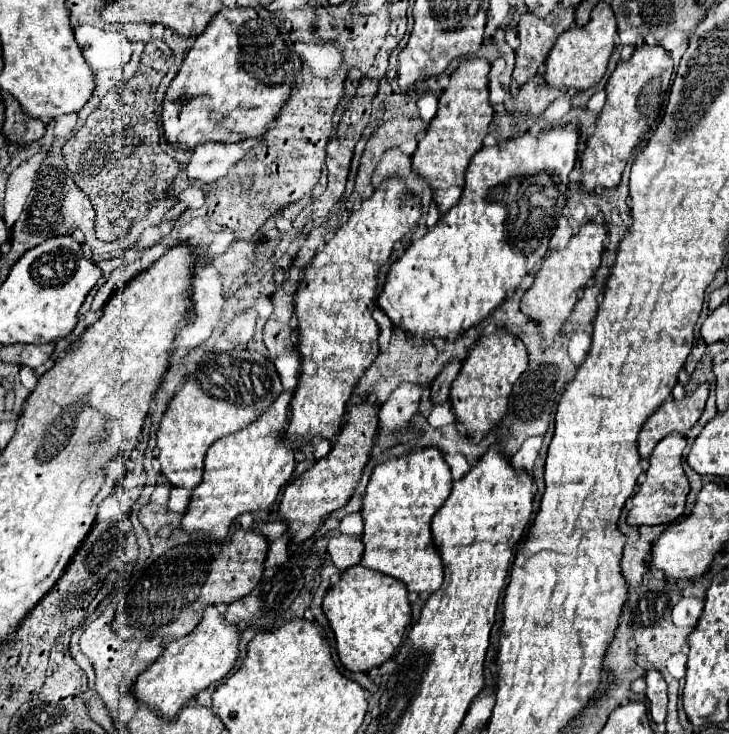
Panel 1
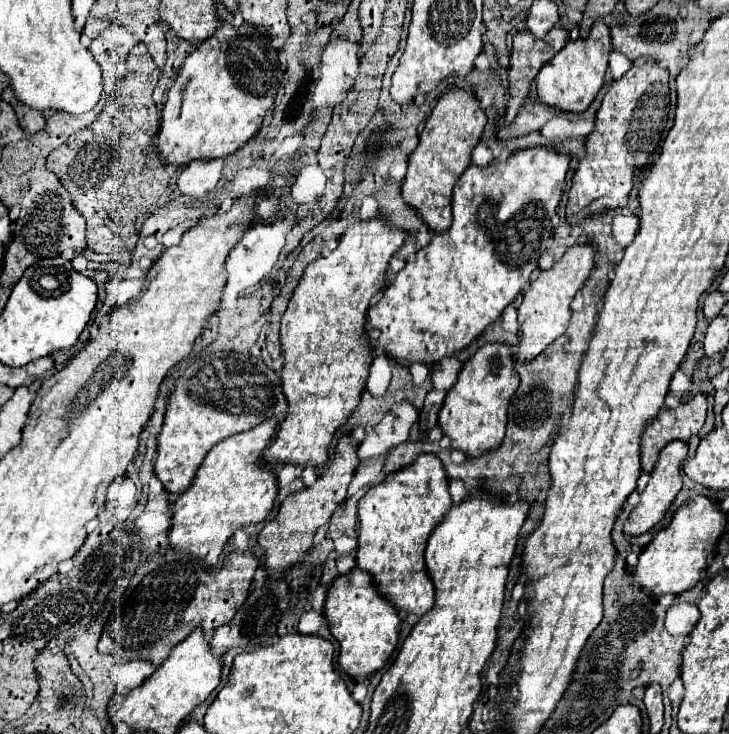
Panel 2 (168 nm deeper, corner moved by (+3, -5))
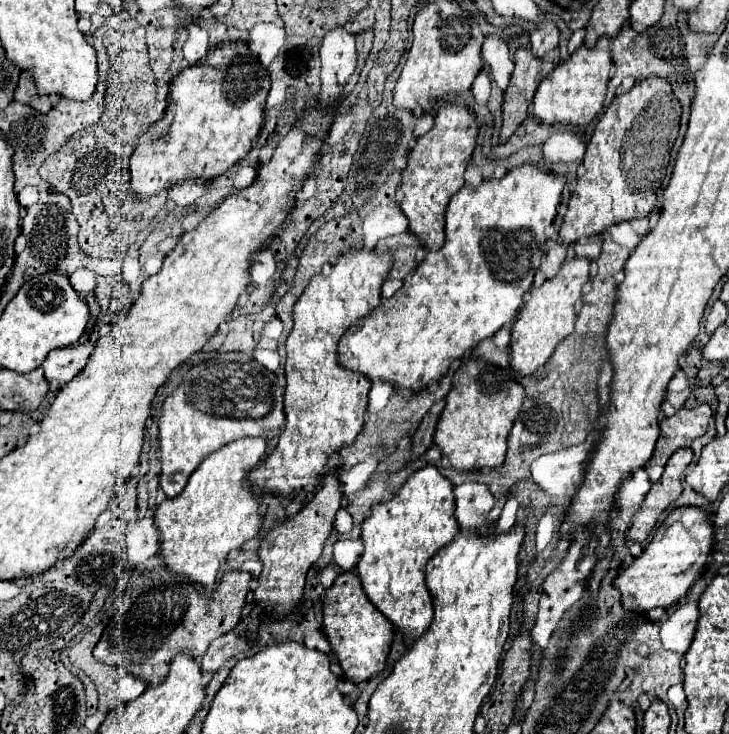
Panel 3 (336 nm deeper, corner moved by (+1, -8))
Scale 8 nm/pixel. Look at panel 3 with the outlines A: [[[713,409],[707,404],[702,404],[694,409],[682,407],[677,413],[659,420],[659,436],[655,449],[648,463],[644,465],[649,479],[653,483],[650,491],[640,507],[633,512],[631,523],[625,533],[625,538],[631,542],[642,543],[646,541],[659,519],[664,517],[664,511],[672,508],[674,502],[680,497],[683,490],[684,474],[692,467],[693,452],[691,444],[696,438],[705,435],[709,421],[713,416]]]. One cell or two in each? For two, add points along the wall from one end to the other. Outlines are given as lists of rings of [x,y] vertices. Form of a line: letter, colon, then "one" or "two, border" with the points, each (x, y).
A: two, border (690, 448), (679, 448), (666, 461), (662, 474), (653, 483)

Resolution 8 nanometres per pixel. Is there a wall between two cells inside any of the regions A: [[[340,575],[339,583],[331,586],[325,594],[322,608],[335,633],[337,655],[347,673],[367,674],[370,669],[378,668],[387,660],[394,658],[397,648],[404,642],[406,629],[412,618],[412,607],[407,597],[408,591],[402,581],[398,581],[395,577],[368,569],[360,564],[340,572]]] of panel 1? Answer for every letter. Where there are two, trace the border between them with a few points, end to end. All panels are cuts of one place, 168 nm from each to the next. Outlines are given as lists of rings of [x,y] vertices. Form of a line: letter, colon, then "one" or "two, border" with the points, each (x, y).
A: one

